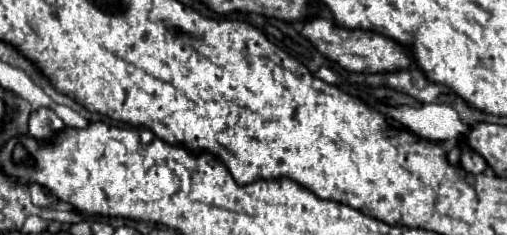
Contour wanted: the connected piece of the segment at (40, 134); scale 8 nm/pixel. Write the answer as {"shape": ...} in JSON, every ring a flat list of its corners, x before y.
{"shape":[[42,107,30,113,30,135,32,137,52,141,56,133,60,133,62,129,64,129,64,123,52,109]]}

